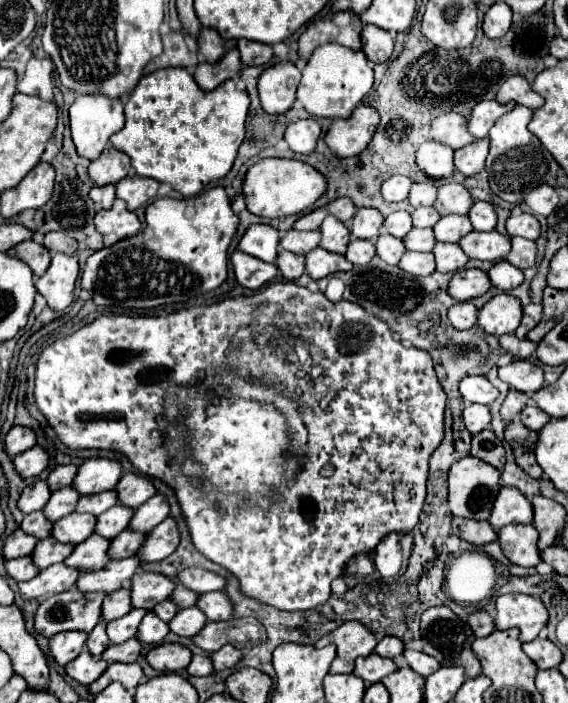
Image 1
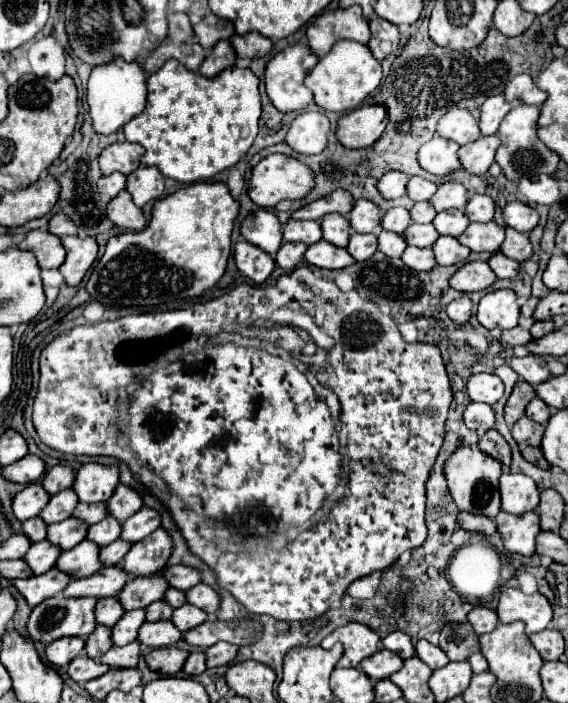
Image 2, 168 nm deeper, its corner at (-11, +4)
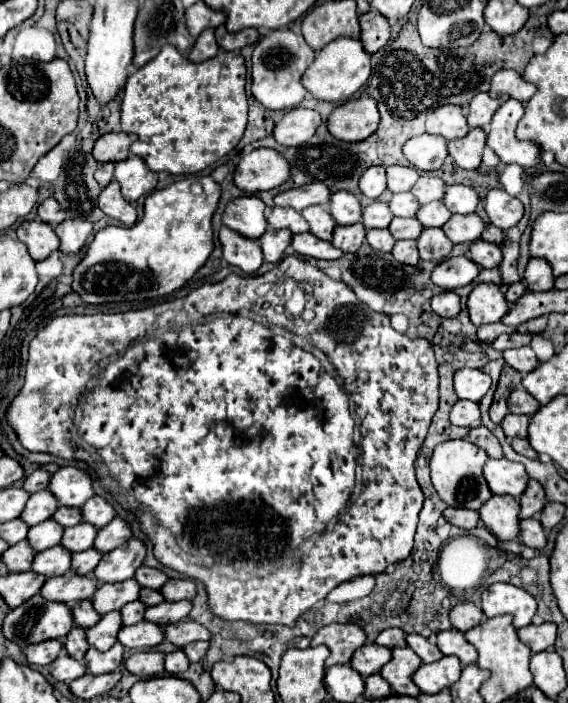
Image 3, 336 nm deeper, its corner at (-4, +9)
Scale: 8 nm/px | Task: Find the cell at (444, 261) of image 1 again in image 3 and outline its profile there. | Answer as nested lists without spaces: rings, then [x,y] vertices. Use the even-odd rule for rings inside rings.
[[[424,229],[418,237],[418,253],[420,259],[442,261],[450,255],[452,241],[444,235],[442,229]]]

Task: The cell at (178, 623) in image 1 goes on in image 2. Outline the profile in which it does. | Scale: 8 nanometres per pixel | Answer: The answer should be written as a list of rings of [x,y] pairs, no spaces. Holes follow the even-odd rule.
[[[183,604],[181,608],[177,608],[177,610],[173,612],[173,618],[171,618],[171,620],[173,620],[173,624],[175,624],[181,632],[187,632],[187,630],[191,630],[191,628],[203,624],[207,618],[209,618],[207,612],[195,608],[193,604]]]

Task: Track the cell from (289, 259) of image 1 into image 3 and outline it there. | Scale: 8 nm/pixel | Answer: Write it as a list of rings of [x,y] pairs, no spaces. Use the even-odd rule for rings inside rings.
[[[266,229],[264,235],[258,239],[262,251],[264,251],[264,259],[268,263],[278,263],[286,251],[286,247],[292,241],[292,233],[288,229]]]

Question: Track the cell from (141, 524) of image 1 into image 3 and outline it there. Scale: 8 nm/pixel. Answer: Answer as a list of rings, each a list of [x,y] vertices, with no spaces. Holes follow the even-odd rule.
[[[112,519],[106,527],[102,527],[94,539],[94,549],[98,549],[100,553],[110,553],[112,549],[124,545],[128,539],[132,537],[132,531],[128,527],[126,521],[122,519]]]

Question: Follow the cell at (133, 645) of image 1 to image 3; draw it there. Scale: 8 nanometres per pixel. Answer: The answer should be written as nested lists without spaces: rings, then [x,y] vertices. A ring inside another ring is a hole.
[[[116,643],[112,649],[108,649],[104,653],[90,647],[84,655],[84,665],[92,675],[112,673],[122,665],[122,653],[124,653],[124,647],[120,643]]]

